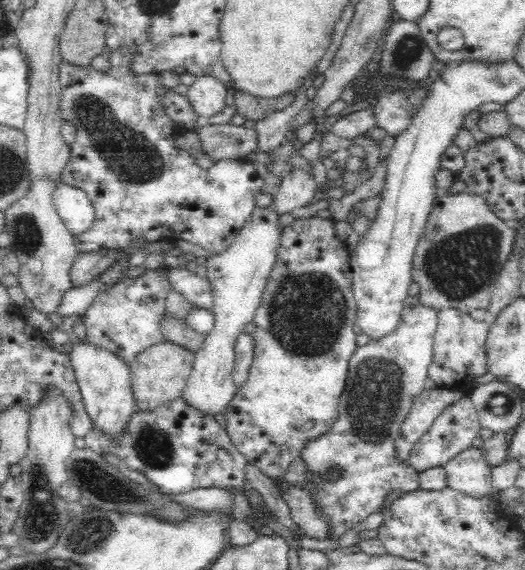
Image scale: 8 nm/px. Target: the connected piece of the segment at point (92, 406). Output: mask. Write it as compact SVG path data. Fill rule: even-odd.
M83 338L72 348L70 359L85 402L85 409L92 422L97 428L102 428L110 434L121 434L131 414L137 411L128 363L110 350Z

